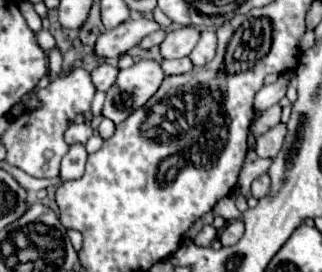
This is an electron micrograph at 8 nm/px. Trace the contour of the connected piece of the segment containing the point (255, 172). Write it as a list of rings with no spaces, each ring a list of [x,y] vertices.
[[[252,150],[248,152],[246,160],[244,160],[244,166],[240,170],[240,176],[238,176],[238,182],[236,182],[236,192],[242,194],[242,196],[250,196],[250,184],[254,178],[258,178],[260,174],[264,174],[268,168],[270,168],[272,160],[268,158],[260,158],[256,156]]]

